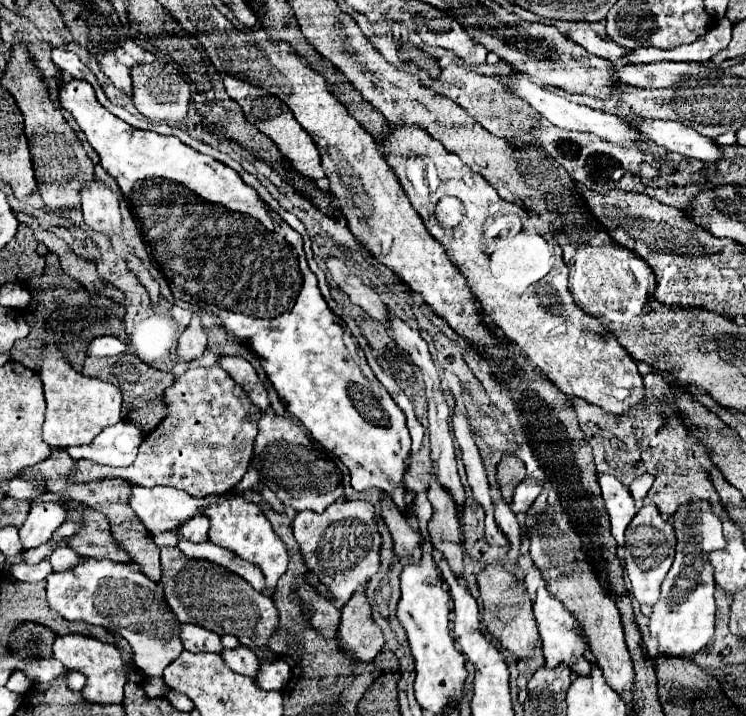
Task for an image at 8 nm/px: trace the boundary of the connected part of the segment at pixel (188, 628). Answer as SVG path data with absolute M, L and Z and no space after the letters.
M181 623L181 643L183 649L191 653L201 653L201 651L219 653L219 649L223 649L217 633L193 623Z

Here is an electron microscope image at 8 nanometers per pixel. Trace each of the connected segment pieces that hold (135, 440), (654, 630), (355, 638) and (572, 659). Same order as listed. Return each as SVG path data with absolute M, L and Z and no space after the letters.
M119 421L117 425L105 427L89 445L67 447L67 453L75 459L91 459L99 465L127 467L135 459L143 437L139 425Z
M691 497L691 501L679 505L673 515L677 553L673 567L661 585L661 599L653 605L653 613L649 617L649 633L657 641L661 655L689 657L691 653L701 651L713 637L715 569L709 563L709 553L725 549L721 525L723 523L711 509L711 503L697 497Z
M357 591L341 609L339 643L349 661L369 663L381 651L385 639L381 629L371 619L369 601L363 591Z
M545 587L537 589L537 597L533 601L533 613L535 613L535 621L539 627L539 635L541 635L541 649L545 655L545 665L555 667L559 663L565 663L565 665L573 667L575 673L589 673L591 665L585 657L585 651L589 647L587 647L587 641L585 641L577 621L571 617L571 613L565 613L563 605L555 597L551 597Z

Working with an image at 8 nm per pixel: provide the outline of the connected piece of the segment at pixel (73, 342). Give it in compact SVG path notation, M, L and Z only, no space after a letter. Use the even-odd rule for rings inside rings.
M47 253L47 263L45 271L39 277L33 277L27 283L27 289L31 289L31 305L27 311L27 323L31 325L29 337L21 339L13 345L11 349L11 359L15 359L21 365L27 365L33 371L39 371L41 367L41 353L47 345L57 345L67 363L75 369L81 371L83 361L85 361L85 349L87 343L95 337L101 335L113 335L113 337L125 337L125 327L123 327L123 313L125 305L113 303L109 297L101 295L91 295L79 285L75 279L67 277L59 265L59 257L55 253ZM63 279L63 287L61 285Z

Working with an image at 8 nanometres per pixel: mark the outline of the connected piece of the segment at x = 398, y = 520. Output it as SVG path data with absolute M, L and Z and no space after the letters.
M385 495L381 497L381 519L385 521L391 537L393 537L393 545L395 545L395 555L411 555L415 551L415 547L421 543L421 537L415 529L409 527L405 515L395 507L395 503Z

